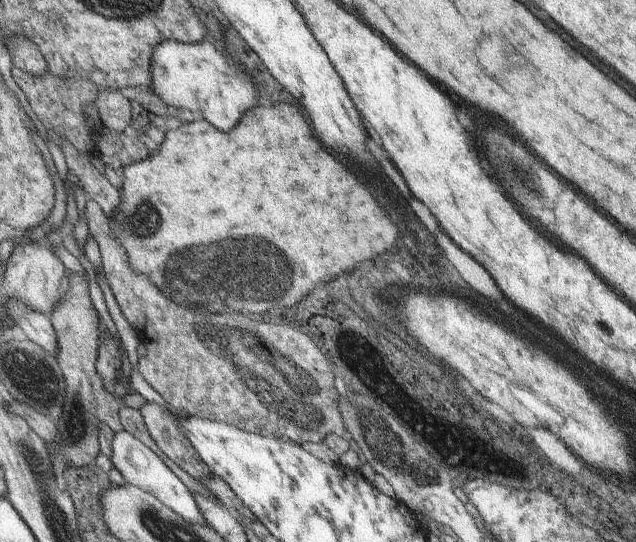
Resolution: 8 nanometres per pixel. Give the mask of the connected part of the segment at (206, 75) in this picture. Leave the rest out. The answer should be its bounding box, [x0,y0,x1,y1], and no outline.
[153,40,257,132]

